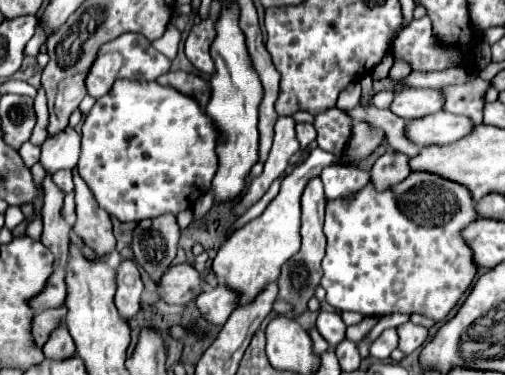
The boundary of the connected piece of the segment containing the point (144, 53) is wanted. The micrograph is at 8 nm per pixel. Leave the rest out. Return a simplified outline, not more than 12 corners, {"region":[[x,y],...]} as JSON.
{"region":[[142,34],[100,46],[84,84],[98,100],[118,78],[156,80],[170,60]]}

